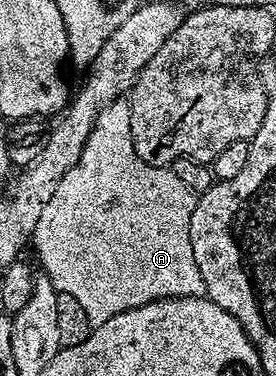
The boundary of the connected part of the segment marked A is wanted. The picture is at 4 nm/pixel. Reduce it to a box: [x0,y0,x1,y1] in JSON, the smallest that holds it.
[33,97,206,328]

